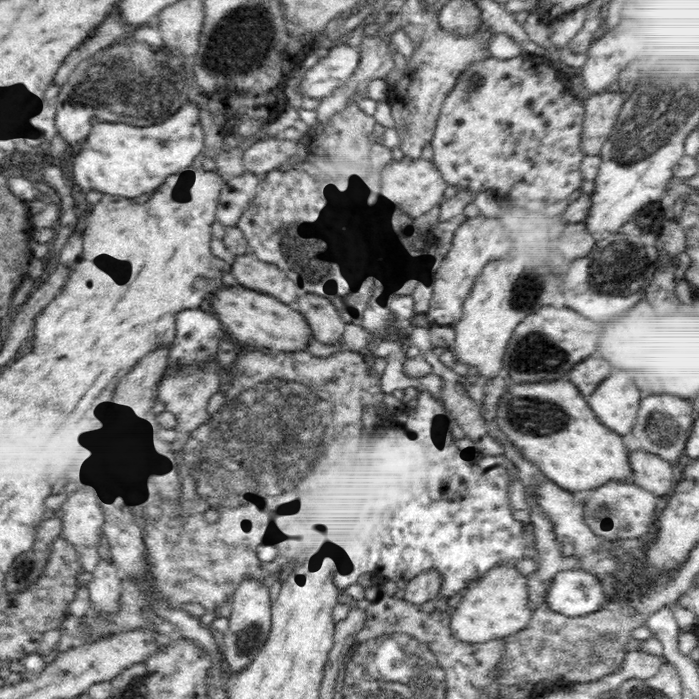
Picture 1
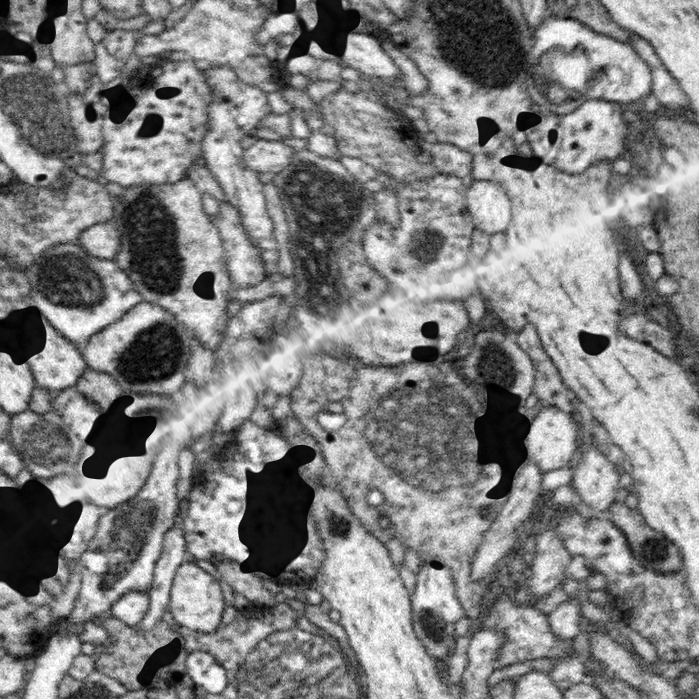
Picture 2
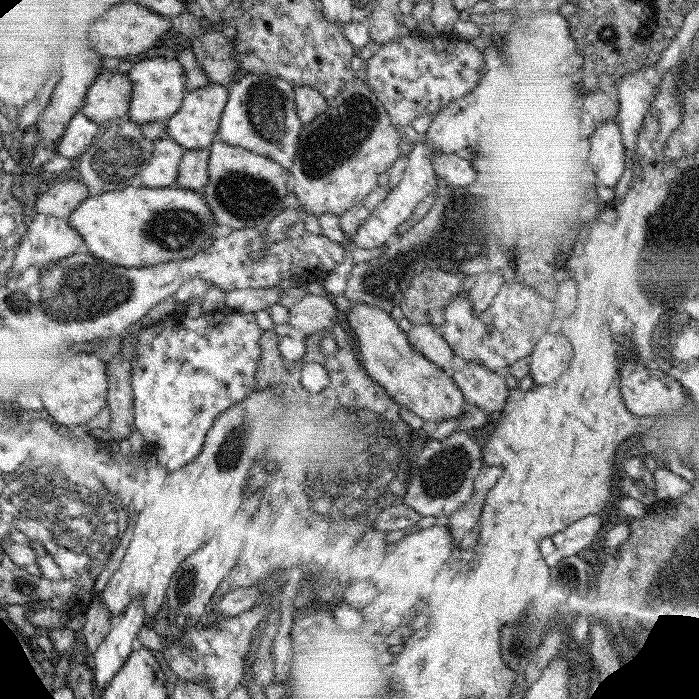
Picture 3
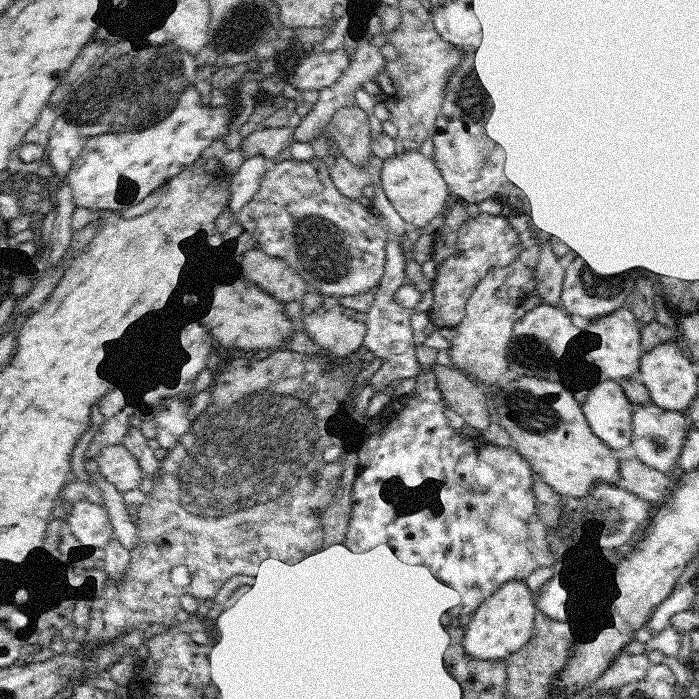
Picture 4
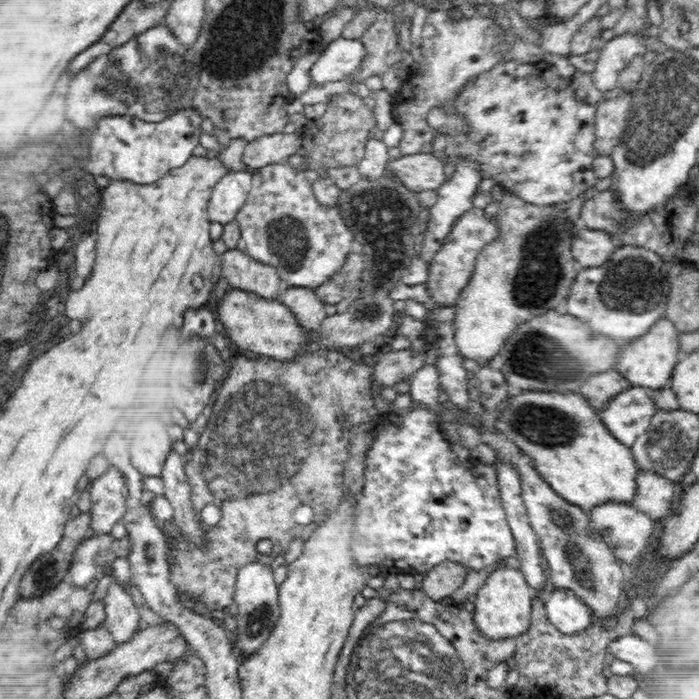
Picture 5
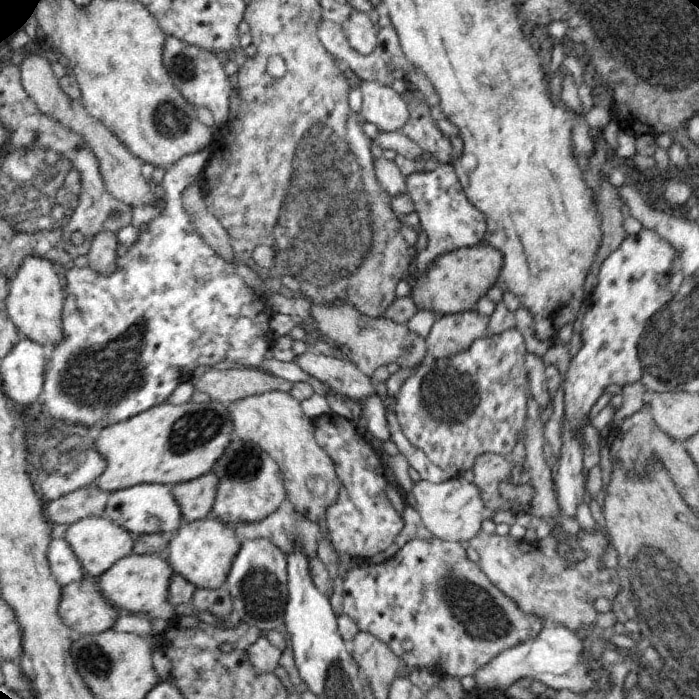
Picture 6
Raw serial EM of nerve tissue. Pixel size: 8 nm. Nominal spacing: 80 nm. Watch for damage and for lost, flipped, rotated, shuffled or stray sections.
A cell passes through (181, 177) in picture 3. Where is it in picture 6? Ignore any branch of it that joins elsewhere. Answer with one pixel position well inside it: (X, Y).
(195, 496)

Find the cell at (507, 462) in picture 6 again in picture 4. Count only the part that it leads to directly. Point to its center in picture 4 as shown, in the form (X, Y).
(347, 180)

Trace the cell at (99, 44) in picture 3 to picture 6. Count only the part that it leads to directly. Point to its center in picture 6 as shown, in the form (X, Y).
(112, 664)

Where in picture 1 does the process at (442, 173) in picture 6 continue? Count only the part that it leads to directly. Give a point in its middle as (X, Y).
(197, 338)

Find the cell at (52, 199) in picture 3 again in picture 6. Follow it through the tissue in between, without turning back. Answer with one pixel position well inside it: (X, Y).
(85, 502)

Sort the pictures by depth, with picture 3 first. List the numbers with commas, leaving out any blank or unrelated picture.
3, 2, 5, 1, 4, 6

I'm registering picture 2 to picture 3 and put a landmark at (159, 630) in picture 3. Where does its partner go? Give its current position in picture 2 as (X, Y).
(443, 669)

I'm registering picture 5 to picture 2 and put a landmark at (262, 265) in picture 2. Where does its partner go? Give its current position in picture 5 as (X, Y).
(435, 276)

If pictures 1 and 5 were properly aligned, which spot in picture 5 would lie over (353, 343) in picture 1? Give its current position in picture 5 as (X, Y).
(333, 340)

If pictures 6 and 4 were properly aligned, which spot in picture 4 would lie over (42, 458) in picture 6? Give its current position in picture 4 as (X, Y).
(616, 533)

